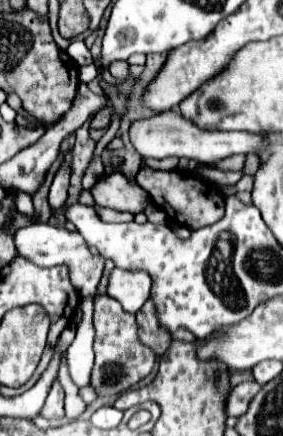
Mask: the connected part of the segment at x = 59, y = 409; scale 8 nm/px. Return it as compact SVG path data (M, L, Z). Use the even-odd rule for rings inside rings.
M58 379L52 383L46 405L42 409L42 415L46 419L62 419L64 417L64 389L60 387Z

